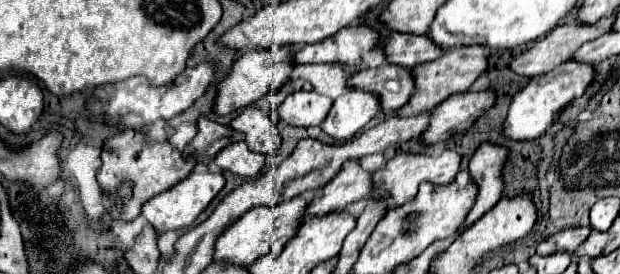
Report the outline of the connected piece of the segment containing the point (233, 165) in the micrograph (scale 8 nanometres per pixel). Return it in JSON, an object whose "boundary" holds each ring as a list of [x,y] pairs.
{"boundary":[[[234,142],[234,144],[230,144],[230,148],[224,148],[214,158],[214,162],[218,164],[220,170],[228,170],[236,176],[252,178],[262,170],[264,156],[258,156],[256,152],[246,150],[246,144],[242,144],[242,142]]]}

